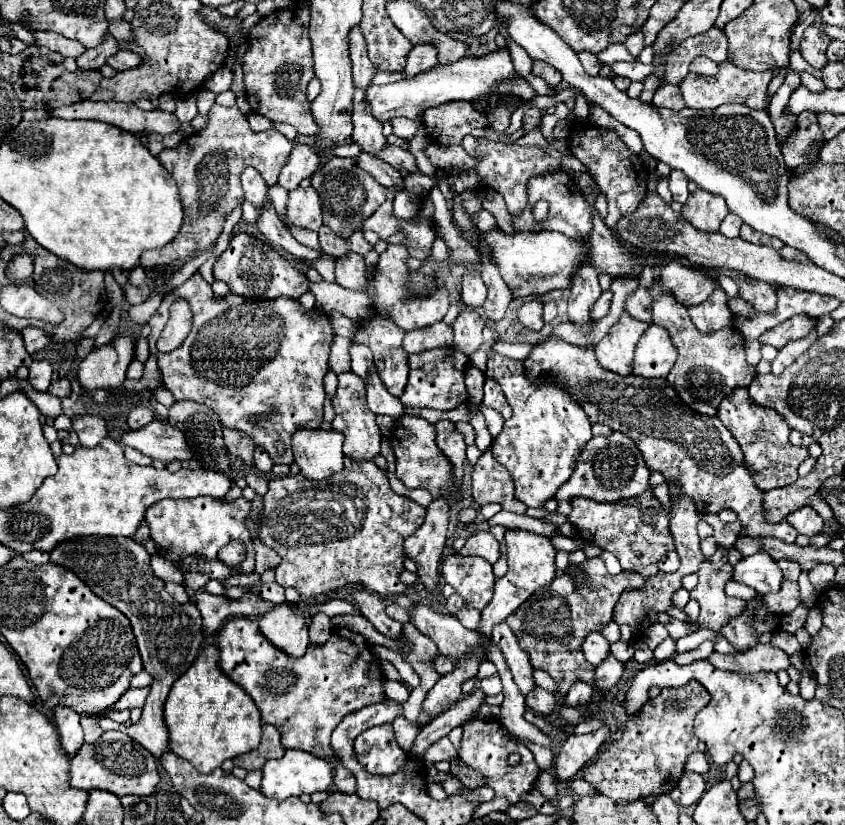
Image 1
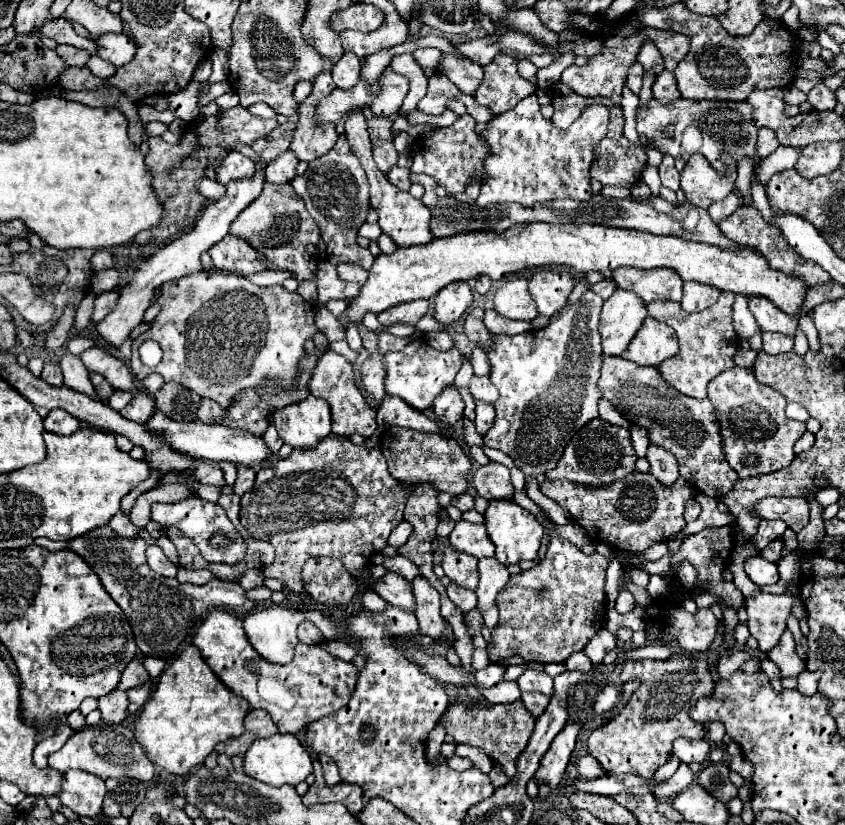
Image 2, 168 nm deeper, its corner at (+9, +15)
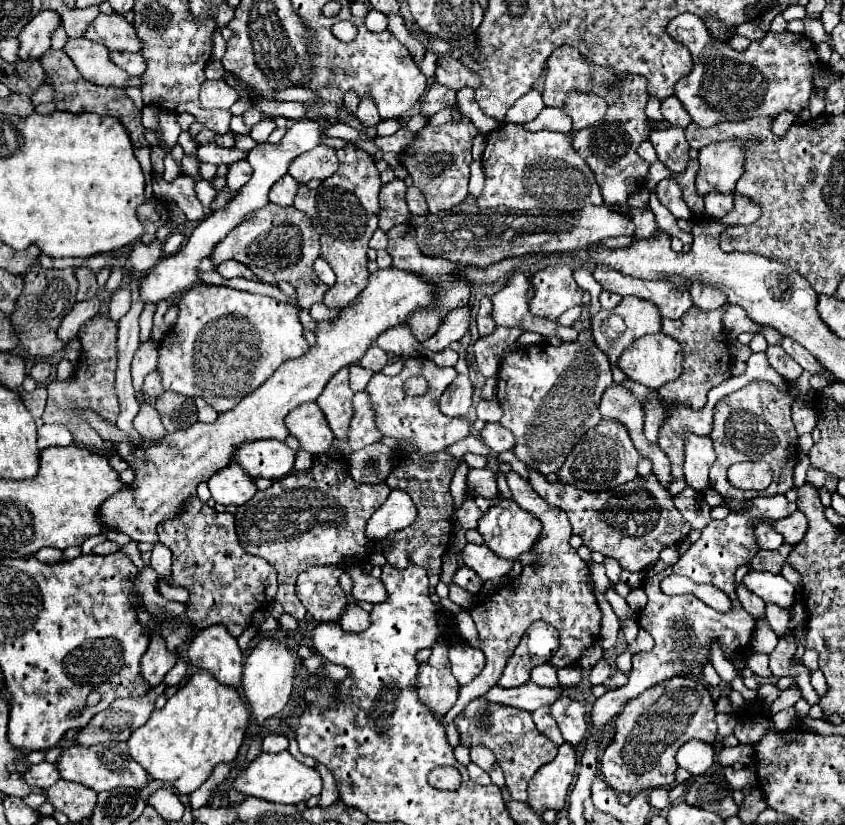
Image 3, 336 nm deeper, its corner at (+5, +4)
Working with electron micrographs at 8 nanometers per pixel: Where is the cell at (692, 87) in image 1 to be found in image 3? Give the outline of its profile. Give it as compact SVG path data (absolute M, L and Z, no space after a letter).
M684 13L668 23L668 35L670 33L678 43L684 43L690 49L694 61L692 71L676 83L674 95L700 127L712 127L724 121L744 121L760 115L776 117L784 109L798 113L808 105L812 75L826 67L818 61L814 43L808 37L790 31L768 31L764 39L752 41L746 51L736 51L726 41L714 41L700 17Z

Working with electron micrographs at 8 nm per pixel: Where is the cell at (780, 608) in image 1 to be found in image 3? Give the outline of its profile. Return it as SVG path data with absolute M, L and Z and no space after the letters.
M768 603L766 605L766 619L770 623L770 627L774 629L774 633L780 637L786 633L788 629L788 623L790 623L790 617L788 617L788 611L774 605L774 603Z

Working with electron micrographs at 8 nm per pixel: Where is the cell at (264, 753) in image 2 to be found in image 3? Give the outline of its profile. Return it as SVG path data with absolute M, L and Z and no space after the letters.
M280 751L280 753L260 753L236 779L234 787L242 795L252 795L260 797L266 801L274 803L300 803L308 801L312 795L320 795L322 789L322 779L316 769L310 769L296 761L290 751Z

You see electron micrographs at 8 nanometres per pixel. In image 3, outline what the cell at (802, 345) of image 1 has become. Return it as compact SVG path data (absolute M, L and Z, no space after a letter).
M770 345L766 349L766 357L770 361L770 365L784 377L784 379L798 379L802 375L802 367L780 347L780 345Z

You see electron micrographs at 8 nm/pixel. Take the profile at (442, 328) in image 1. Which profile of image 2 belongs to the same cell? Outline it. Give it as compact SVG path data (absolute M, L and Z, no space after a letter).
M380 332L380 334L378 334L378 350L380 350L380 354L392 352L392 350L400 350L400 348L404 348L408 342L410 342L408 338L396 338L396 336L392 336L390 332Z

